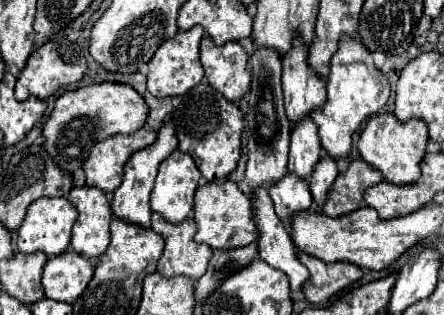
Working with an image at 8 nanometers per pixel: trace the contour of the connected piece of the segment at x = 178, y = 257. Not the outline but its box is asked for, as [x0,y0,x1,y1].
[151,213,213,279]

